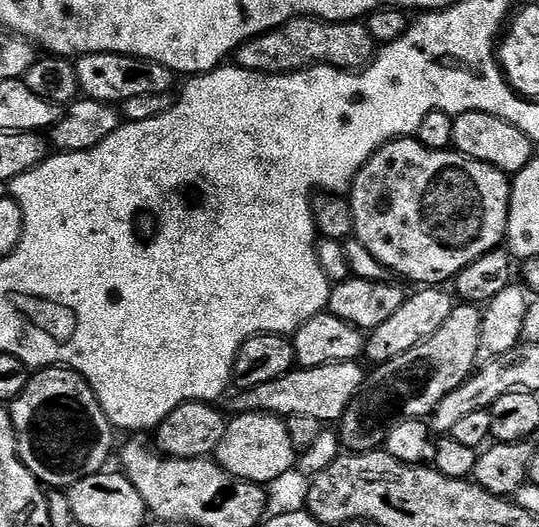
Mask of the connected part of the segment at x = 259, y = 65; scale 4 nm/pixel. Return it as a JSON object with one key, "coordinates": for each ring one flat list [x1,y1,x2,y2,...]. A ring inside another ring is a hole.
{"coordinates":[[291,19,277,29,267,31,263,35,253,37,240,45,233,56,234,66,261,73,262,75,287,75,291,71,301,71,308,67,326,65,340,67,343,71,359,71,367,66,375,57,377,42,370,35,366,22,352,21,350,23,327,23,323,19]]}

